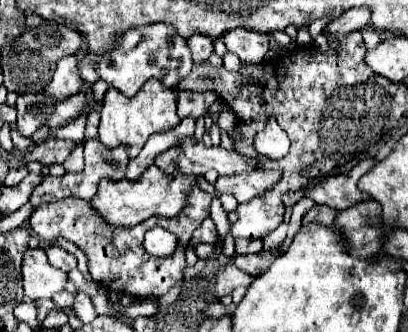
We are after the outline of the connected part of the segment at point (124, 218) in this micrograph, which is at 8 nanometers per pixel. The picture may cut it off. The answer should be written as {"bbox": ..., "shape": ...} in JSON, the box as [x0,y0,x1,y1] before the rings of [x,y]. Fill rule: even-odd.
{"bbox":[90,165,196,227],"shape":[[[152,165],[136,183],[126,179],[102,179],[98,185],[98,193],[90,199],[90,205],[96,215],[100,215],[100,219],[108,225],[134,227],[158,213],[164,213],[164,217],[174,217],[174,213],[182,209],[182,201],[186,201],[186,193],[192,185],[196,185],[196,177],[182,177],[180,173],[174,173],[174,177],[166,177],[162,171],[158,171],[158,167]]]}

